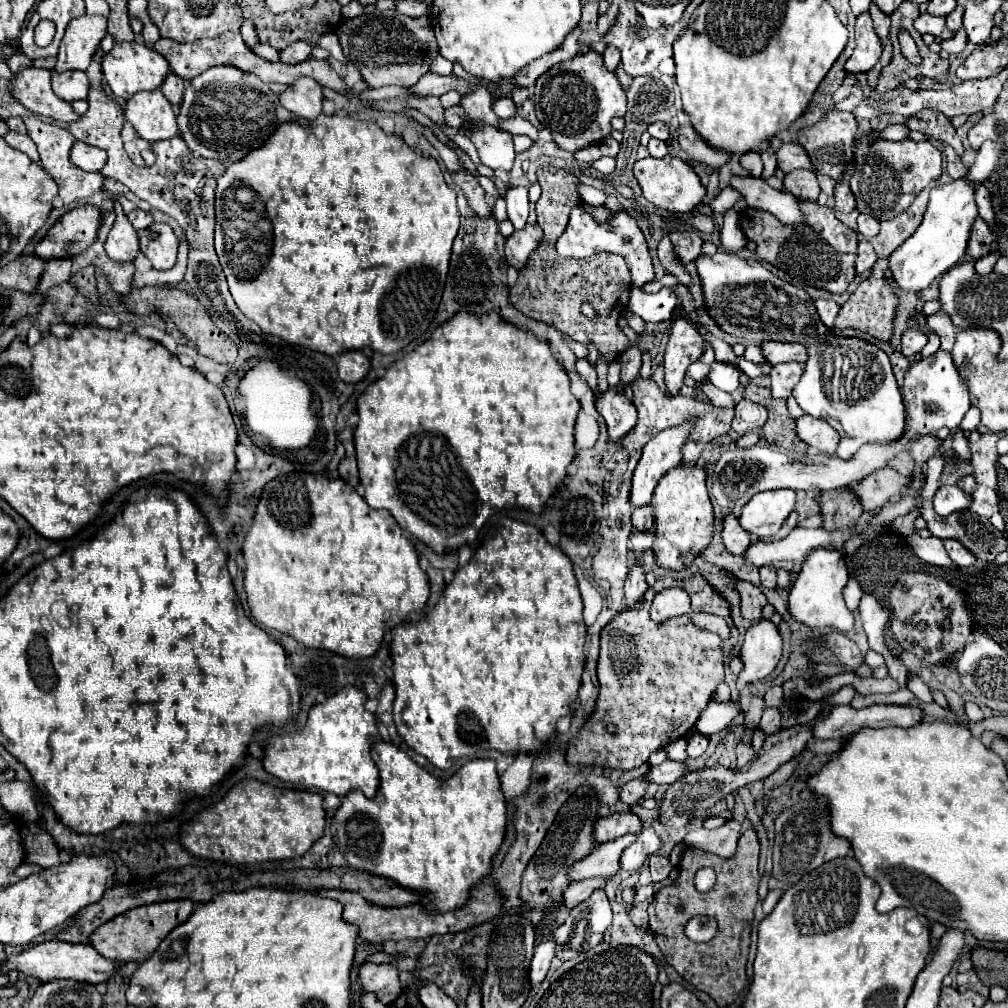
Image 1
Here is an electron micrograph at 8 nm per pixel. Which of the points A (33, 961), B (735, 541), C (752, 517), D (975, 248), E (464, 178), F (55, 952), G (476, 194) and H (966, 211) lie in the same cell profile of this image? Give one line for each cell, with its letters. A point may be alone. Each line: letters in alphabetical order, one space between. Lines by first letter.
A F
B
C
D
E G
H

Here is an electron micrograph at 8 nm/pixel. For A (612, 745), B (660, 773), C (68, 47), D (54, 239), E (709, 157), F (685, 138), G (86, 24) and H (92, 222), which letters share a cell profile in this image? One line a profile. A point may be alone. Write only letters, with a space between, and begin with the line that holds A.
A
B
C G
D H
E F

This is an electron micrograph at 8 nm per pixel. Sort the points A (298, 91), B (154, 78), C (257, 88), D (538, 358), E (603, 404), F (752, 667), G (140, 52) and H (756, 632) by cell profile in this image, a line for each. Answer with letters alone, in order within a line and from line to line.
A
B G
C
D
E
F H

